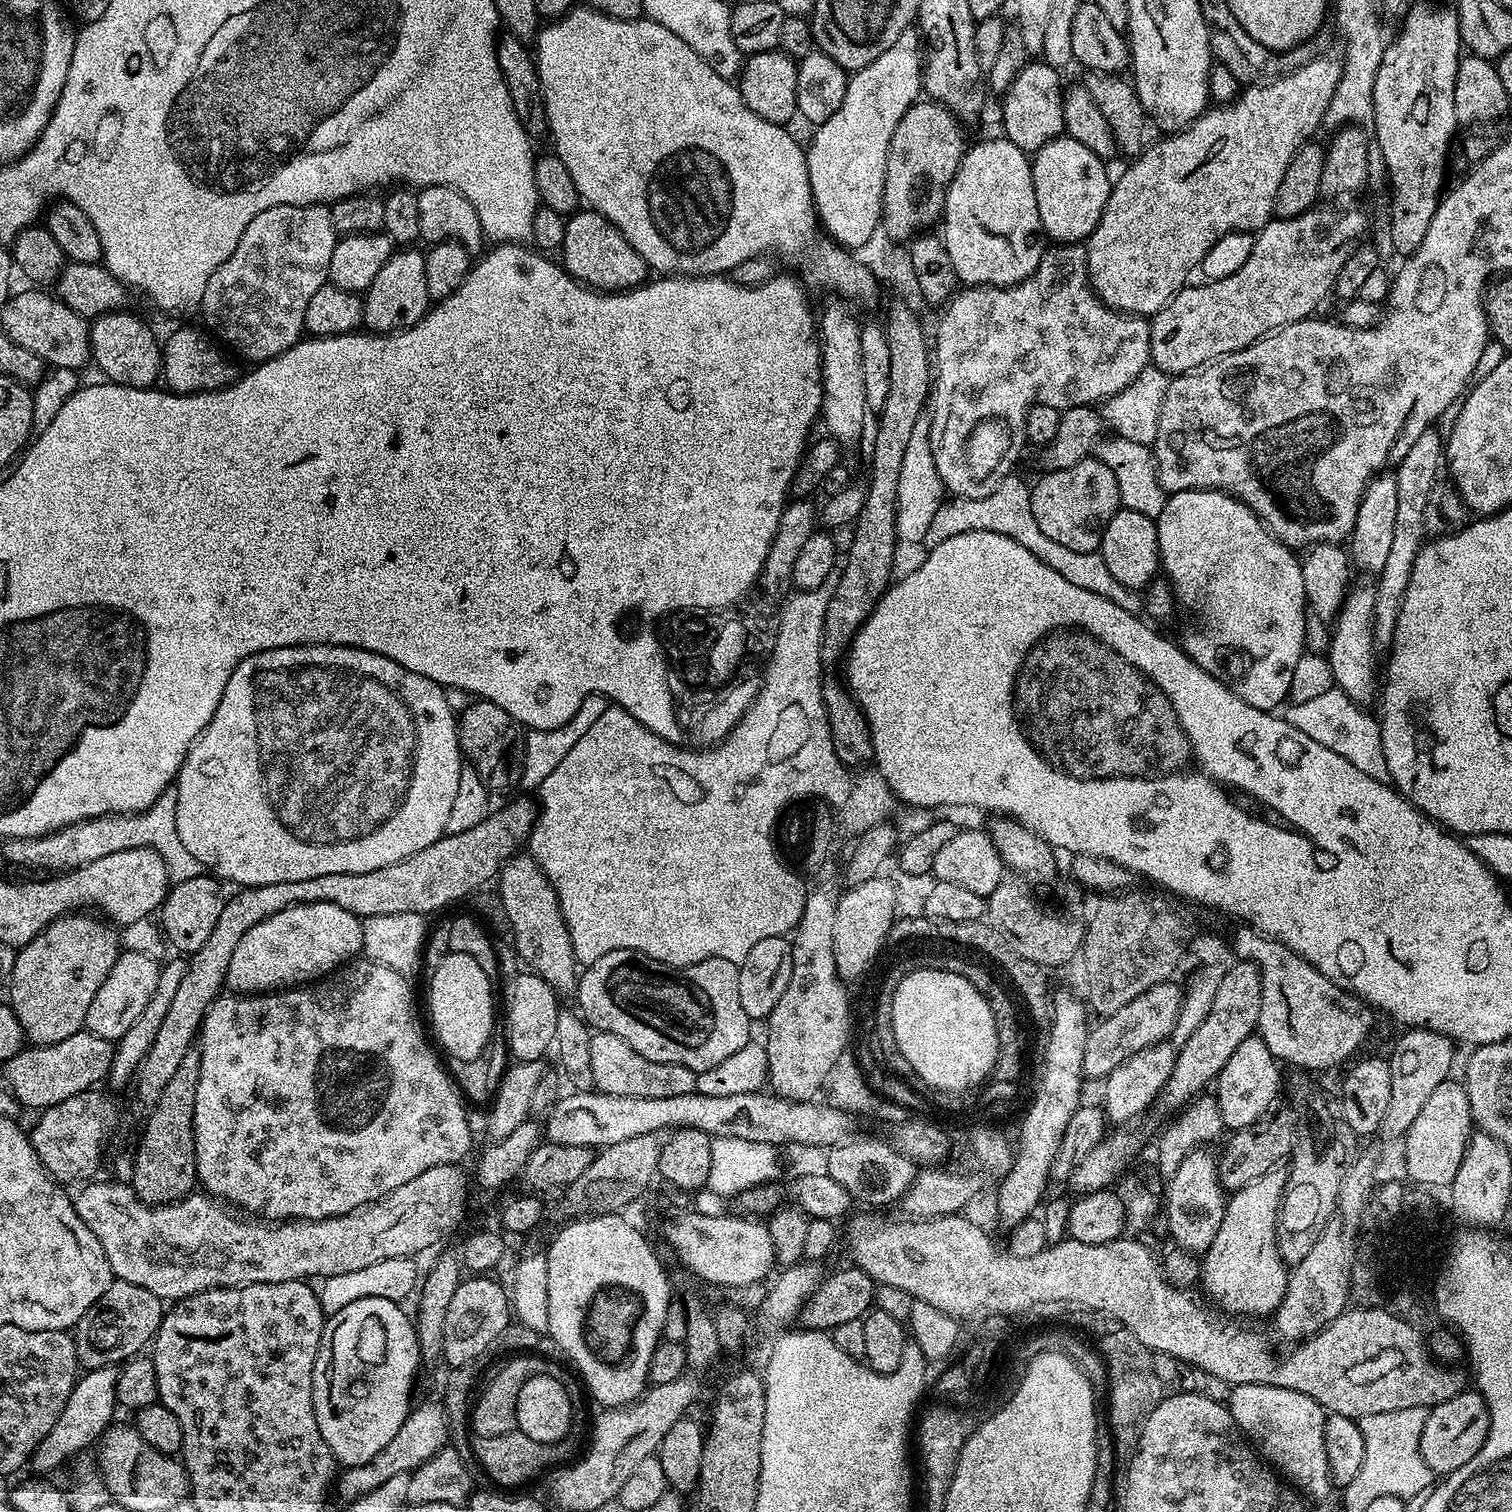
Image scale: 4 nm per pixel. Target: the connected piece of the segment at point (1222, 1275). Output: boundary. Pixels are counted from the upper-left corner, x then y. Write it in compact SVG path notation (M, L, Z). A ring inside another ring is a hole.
M1275 1167L1250 1182L1250 1186L1231 1193L1224 1205L1222 1226L1218 1226L1214 1242L1210 1242L1210 1250L1203 1253L1203 1295L1209 1301L1220 1300L1226 1311L1240 1315L1237 1317L1271 1317L1286 1294L1289 1269L1278 1254L1276 1216L1287 1181L1287 1171Z

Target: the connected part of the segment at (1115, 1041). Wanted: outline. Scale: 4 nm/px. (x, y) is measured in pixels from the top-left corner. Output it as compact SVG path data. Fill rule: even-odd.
M1163 980L1158 986L1150 986L1134 1002L1126 1002L1122 1010L1103 1017L1100 1025L1093 1027L1088 1034L1084 1051L1083 1075L1107 1078L1109 1074L1134 1054L1146 1050L1151 1044L1167 1041L1173 1035L1178 1022L1179 1008L1182 1006L1184 988L1172 980Z

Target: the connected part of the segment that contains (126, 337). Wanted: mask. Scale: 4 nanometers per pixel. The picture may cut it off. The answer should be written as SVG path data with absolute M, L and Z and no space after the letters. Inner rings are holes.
M121 310L97 316L89 325L89 336L91 338L91 359L94 364L96 362L107 381L135 388L153 387L159 381L163 367L163 351L160 340L159 338L157 340L151 328L136 315L128 313L128 310Z

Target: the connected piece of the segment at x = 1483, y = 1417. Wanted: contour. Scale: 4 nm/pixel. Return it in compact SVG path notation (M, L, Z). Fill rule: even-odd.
M1475 1390L1459 1392L1454 1398L1435 1404L1428 1409L1426 1426L1422 1426L1420 1435L1420 1449L1426 1466L1430 1466L1433 1474L1447 1474L1458 1470L1458 1466L1466 1466L1466 1462L1482 1450L1489 1426L1488 1404Z

